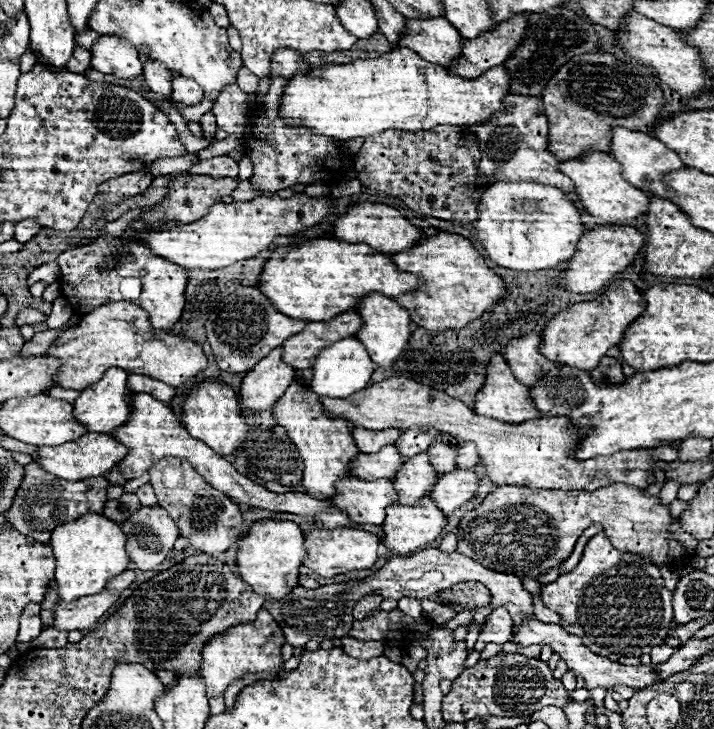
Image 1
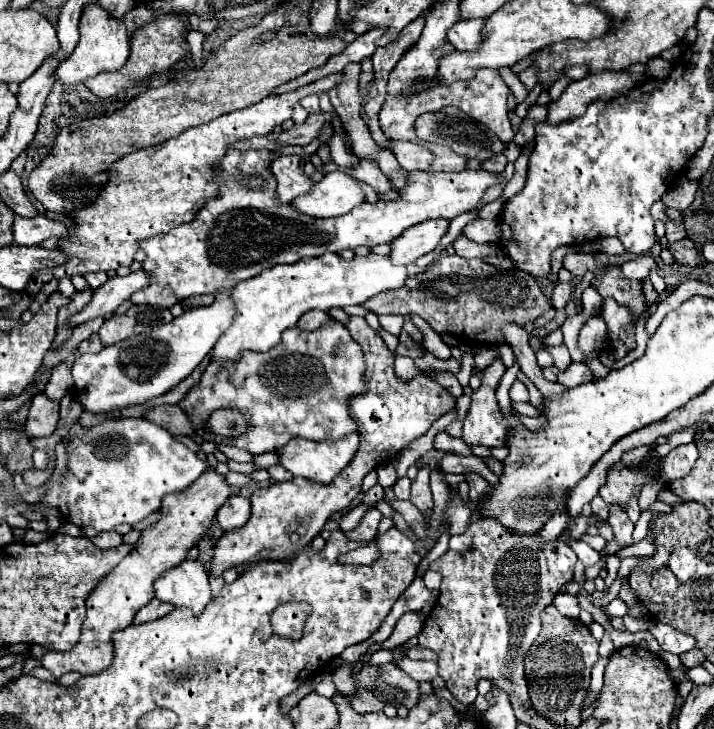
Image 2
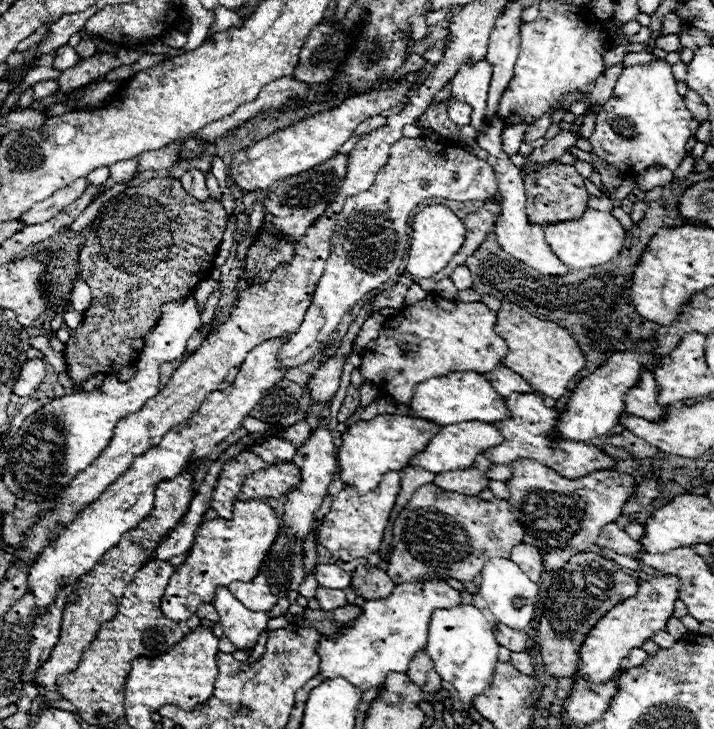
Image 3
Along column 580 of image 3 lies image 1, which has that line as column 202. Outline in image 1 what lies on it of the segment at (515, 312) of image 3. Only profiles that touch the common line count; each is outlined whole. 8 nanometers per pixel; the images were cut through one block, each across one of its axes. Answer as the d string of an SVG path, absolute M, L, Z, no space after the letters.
M128 302L104 304L84 314L80 324L60 332L58 340L54 340L44 356L62 362L60 372L56 372L56 386L62 386L64 390L84 390L100 380L108 368L122 368L128 374L144 374L170 386L180 386L208 366L208 360L196 342L182 340L164 330L154 330L148 322L148 312Z

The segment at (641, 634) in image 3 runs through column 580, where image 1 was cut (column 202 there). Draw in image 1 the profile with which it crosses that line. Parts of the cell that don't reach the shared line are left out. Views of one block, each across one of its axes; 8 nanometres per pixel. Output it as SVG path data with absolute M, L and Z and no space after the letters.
M260 610L258 618L252 624L240 624L236 628L220 632L220 636L214 636L204 644L204 664L200 666L200 676L206 682L206 694L208 698L220 696L226 686L248 672L278 672L284 664L280 658L280 648L284 644L284 636L280 626L274 622L268 610Z

